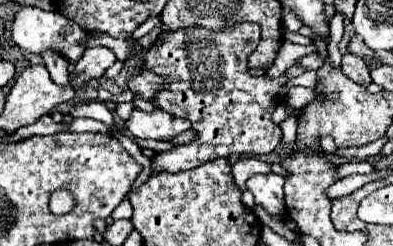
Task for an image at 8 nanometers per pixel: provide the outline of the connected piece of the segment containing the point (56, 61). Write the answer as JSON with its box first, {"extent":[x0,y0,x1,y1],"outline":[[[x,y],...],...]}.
{"extent":[42,51,70,85],"outline":[[[44,51],[42,59],[50,71],[50,77],[54,79],[54,83],[58,85],[68,85],[70,77],[68,77],[68,59],[62,59],[62,55],[56,55],[56,51]]]}

